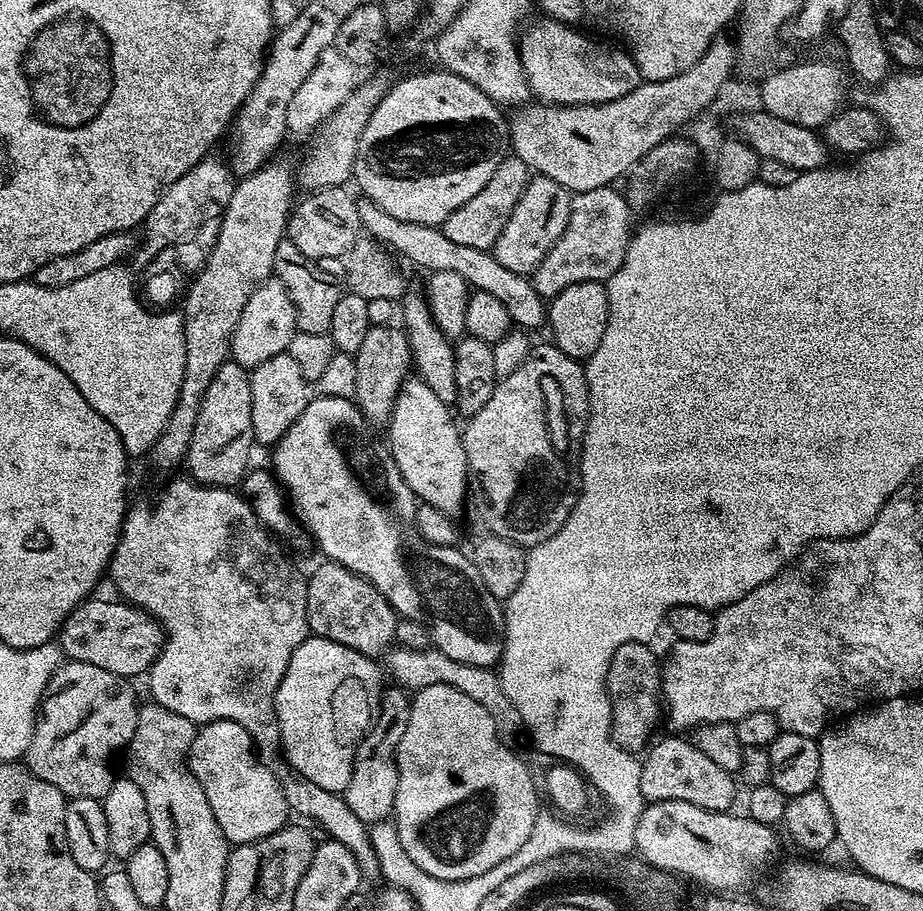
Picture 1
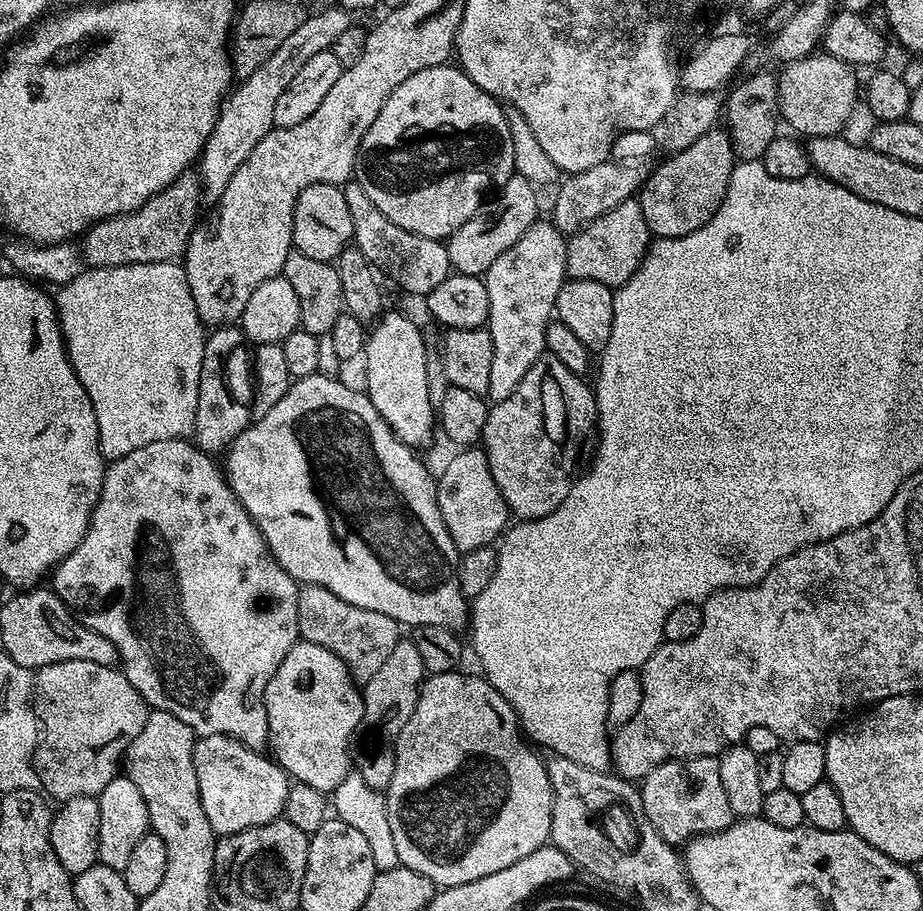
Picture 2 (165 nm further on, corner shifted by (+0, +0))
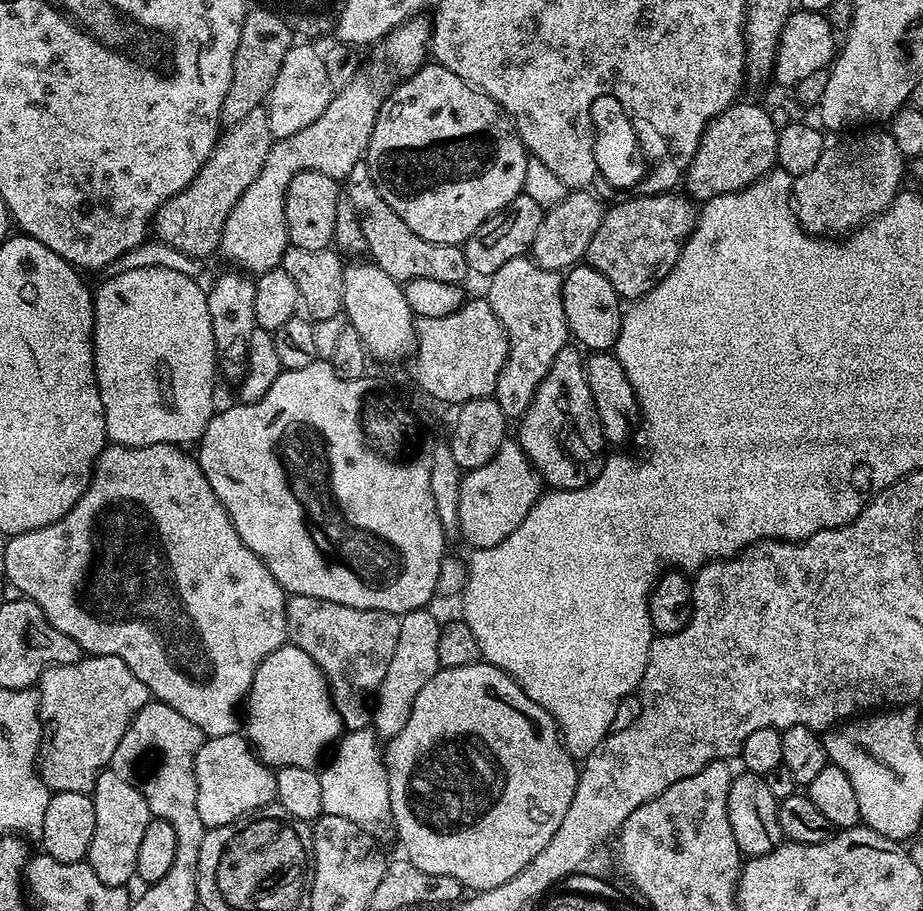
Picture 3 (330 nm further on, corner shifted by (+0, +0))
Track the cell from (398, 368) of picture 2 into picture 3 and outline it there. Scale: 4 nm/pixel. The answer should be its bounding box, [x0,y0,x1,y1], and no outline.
[343,262,416,360]

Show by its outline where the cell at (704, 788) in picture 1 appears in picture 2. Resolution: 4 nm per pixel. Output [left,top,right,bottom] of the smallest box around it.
[639,756,733,846]

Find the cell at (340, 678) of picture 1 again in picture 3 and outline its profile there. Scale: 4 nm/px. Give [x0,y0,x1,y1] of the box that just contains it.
[246,642,342,769]

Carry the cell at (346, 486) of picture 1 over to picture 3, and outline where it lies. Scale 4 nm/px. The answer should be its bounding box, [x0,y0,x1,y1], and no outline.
[198,358,446,617]

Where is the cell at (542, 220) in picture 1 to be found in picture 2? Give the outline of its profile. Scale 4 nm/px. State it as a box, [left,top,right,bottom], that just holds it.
[482,218,568,401]

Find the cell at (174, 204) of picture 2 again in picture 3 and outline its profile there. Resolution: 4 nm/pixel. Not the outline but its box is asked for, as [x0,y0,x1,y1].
[155,107,273,258]

